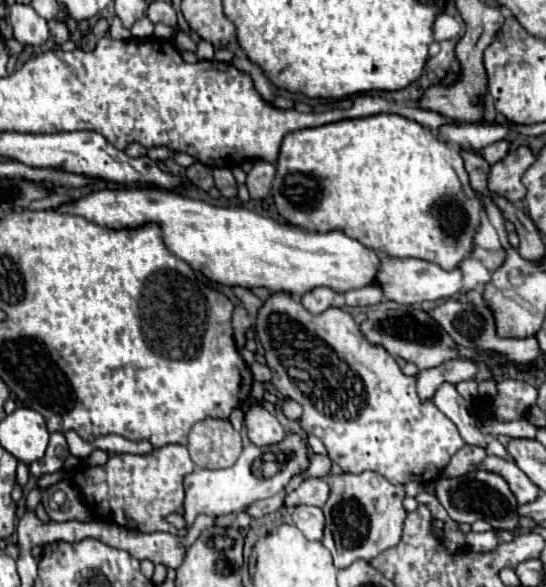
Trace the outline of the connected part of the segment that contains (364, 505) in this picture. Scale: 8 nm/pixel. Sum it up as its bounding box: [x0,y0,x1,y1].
[323,472,407,568]

